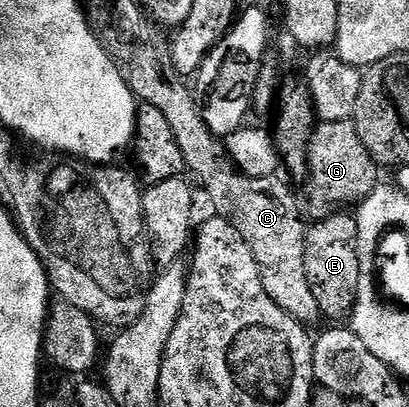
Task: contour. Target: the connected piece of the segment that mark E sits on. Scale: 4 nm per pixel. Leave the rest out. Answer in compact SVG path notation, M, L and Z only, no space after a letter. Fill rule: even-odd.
M352 213L333 214L308 227L305 235L307 284L311 284L311 296L315 296L315 304L319 304L326 319L348 319L355 308L360 276L357 245L357 220Z

